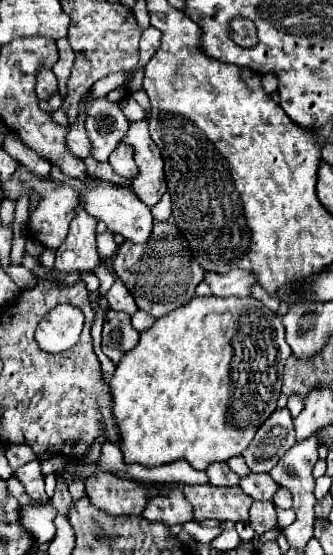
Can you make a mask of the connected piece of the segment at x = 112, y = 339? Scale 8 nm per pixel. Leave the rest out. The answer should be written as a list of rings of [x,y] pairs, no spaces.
[[[109,310],[103,324],[103,342],[101,348],[105,356],[113,360],[113,364],[119,364],[125,352],[135,348],[139,342],[139,332],[131,326],[131,316],[125,312]]]

